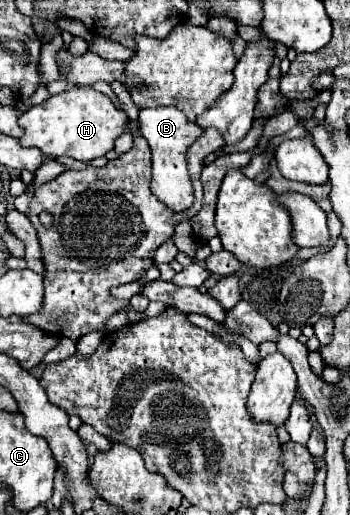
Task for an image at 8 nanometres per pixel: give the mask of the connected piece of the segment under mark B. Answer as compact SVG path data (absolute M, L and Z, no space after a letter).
M173 105L169 107L155 107L155 109L141 109L139 113L139 131L147 139L153 155L153 179L151 191L173 211L185 211L193 203L193 187L187 173L187 147L203 133L201 127L187 121L187 117Z

